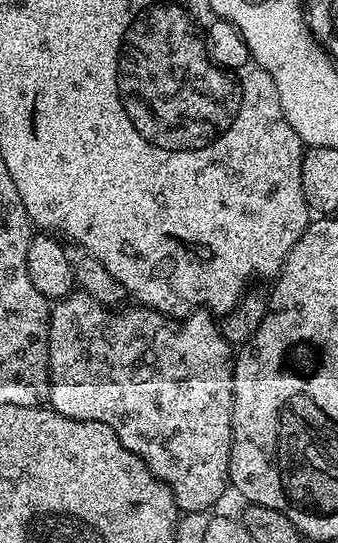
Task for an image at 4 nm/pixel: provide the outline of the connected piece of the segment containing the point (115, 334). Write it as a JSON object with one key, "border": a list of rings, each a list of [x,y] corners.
{"border":[[[75,290],[69,296],[57,301],[50,310],[50,333],[48,334],[48,350],[50,351],[50,399],[49,407],[55,412],[64,414],[73,420],[88,422],[104,422],[104,426],[112,426],[116,438],[132,454],[136,454],[148,466],[148,470],[161,484],[172,490],[179,513],[205,512],[213,509],[213,504],[228,492],[230,479],[230,451],[232,450],[232,414],[234,413],[234,362],[235,349],[224,338],[219,321],[211,313],[199,310],[188,316],[175,318],[157,312],[155,308],[145,306],[123,307],[121,310],[106,308],[96,298],[92,298],[81,290]]]}

